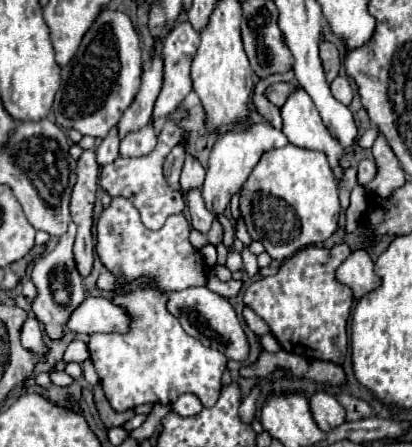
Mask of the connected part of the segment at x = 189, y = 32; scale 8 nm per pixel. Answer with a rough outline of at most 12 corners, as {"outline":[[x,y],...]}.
{"outline":[[177,24],[163,42],[165,80],[153,120],[191,92],[199,32]]}

